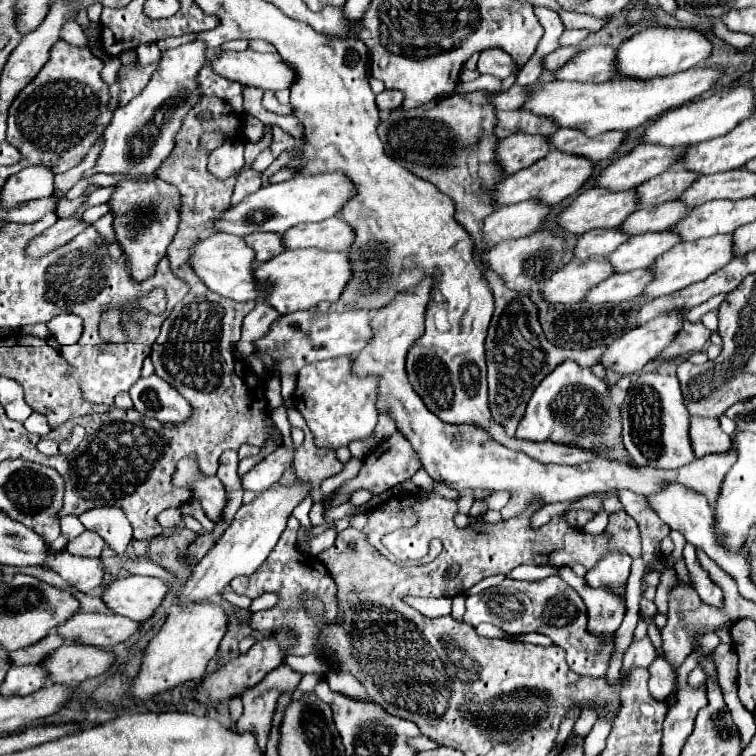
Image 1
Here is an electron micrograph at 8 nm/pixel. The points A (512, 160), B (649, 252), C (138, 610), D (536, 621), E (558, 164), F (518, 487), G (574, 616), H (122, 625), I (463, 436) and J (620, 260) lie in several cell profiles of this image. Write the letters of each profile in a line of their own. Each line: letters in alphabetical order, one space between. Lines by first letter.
A
B J
C
D G
E
F I
H

